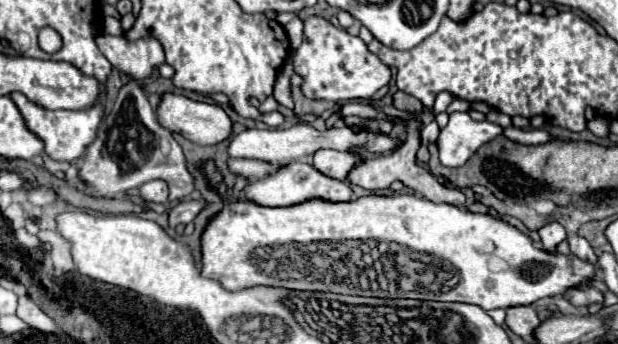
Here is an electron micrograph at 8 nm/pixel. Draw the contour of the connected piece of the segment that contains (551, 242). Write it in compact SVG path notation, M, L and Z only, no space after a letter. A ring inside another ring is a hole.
M553 221L553 223L545 225L545 227L541 227L539 237L541 237L541 241L543 241L543 249L549 251L549 253L555 253L555 247L557 247L561 241L565 241L565 229L563 229L561 223L555 223L555 221Z

